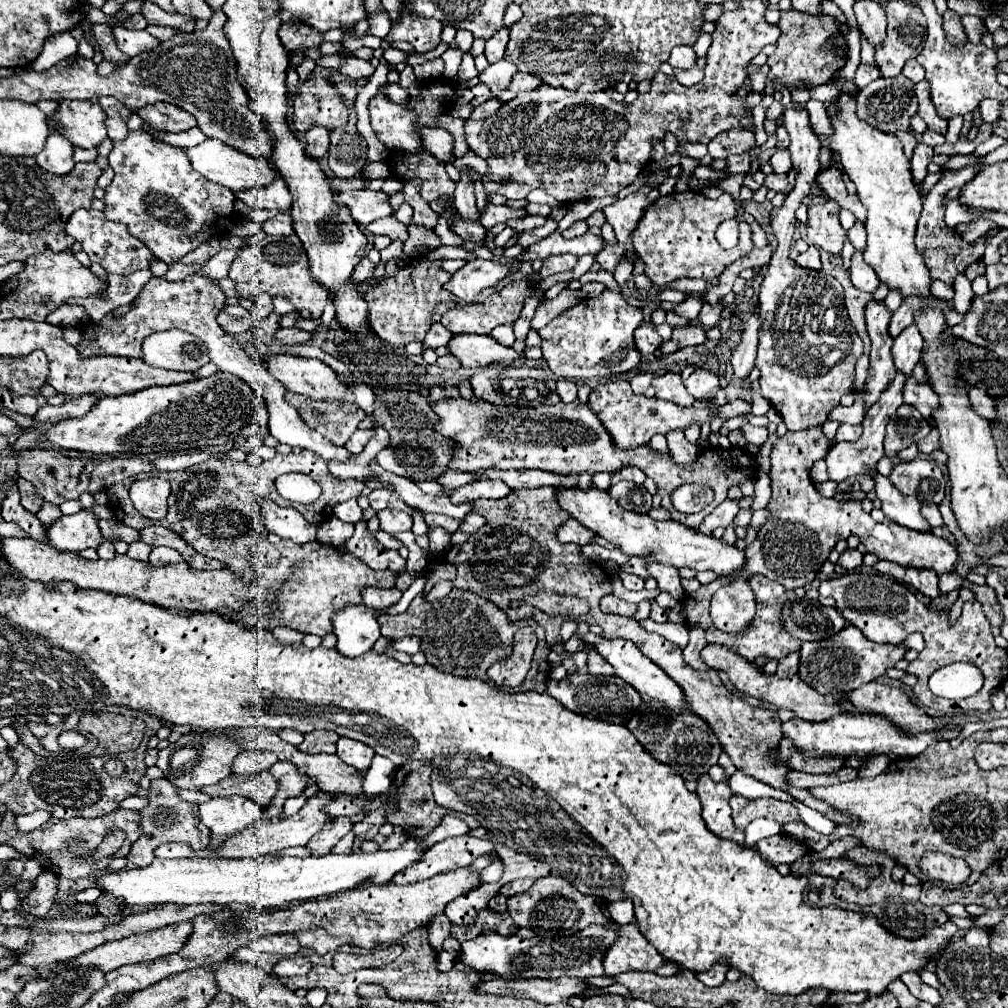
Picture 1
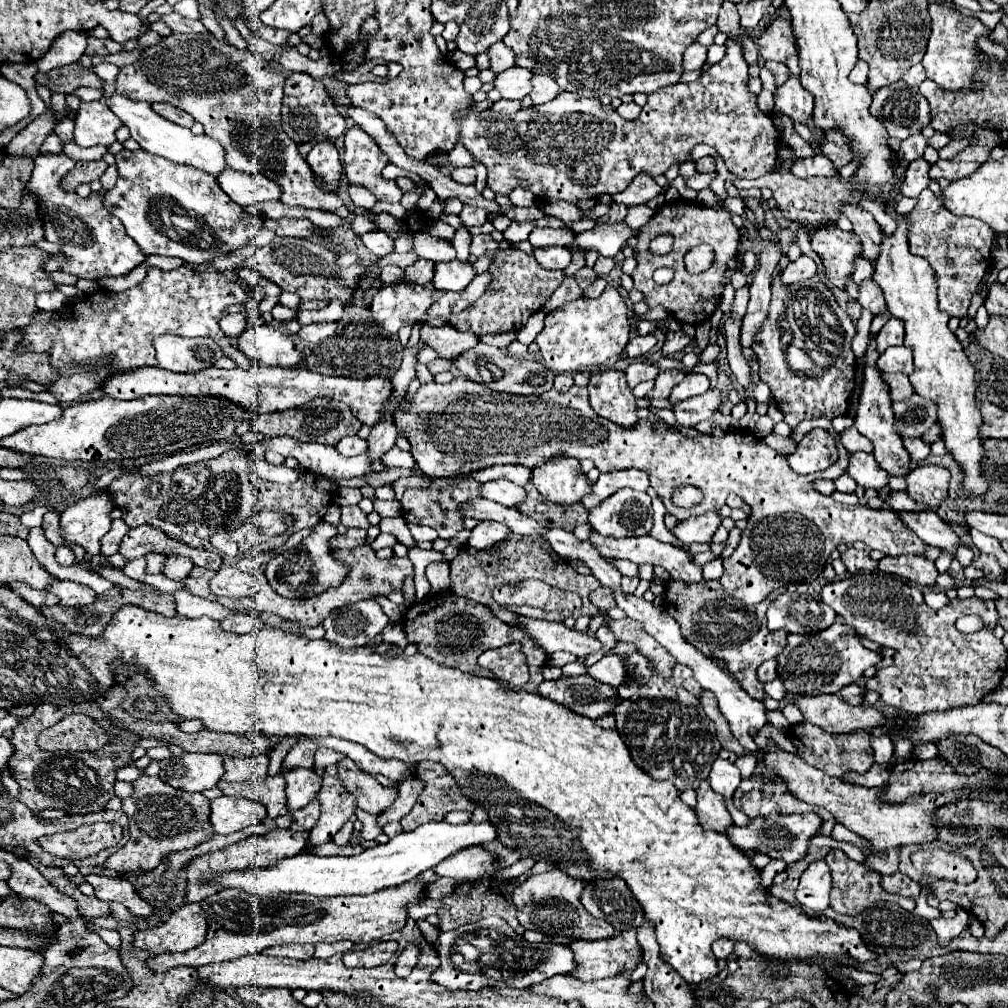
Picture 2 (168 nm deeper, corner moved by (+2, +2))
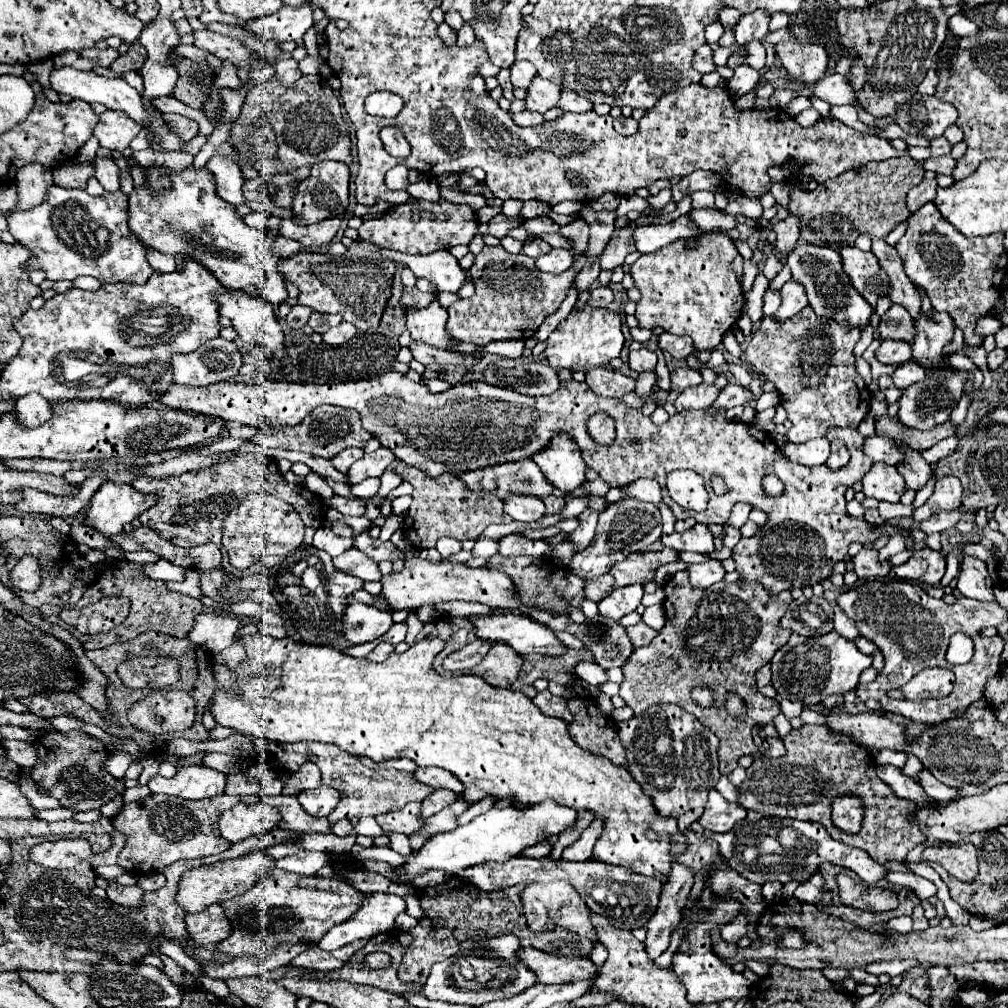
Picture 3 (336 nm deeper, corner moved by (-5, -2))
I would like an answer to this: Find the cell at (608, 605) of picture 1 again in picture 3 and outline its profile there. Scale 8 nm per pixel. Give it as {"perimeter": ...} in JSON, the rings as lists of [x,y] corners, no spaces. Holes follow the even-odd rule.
{"perimeter":[[[610,573],[598,577],[598,579],[590,579],[586,583],[586,597],[594,603],[600,603],[602,599],[606,599],[610,593],[614,591],[614,577]]]}

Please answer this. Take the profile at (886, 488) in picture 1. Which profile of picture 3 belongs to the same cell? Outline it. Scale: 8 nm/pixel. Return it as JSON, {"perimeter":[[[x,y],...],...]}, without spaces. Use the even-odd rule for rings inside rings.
{"perimeter":[[[964,555],[960,563],[960,575],[956,587],[964,597],[978,599],[978,601],[994,601],[992,579],[986,571],[986,563],[978,557]]]}

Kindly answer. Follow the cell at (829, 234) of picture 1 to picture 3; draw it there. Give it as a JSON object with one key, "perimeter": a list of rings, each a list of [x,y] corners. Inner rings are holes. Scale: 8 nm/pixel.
{"perimeter":[[[852,245],[842,247],[840,251],[844,273],[848,275],[854,289],[874,307],[876,299],[888,295],[888,277],[880,269],[874,253],[860,251]]]}

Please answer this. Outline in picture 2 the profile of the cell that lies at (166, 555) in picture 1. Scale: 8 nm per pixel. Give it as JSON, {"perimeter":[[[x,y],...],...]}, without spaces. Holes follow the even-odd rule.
{"perimeter":[[[167,557],[163,573],[169,579],[173,579],[173,581],[183,581],[191,573],[193,567],[195,565],[191,563],[191,559],[185,559],[185,557]]]}

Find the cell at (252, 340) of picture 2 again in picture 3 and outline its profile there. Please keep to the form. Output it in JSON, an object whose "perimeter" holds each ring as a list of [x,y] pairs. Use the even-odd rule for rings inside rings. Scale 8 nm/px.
{"perimeter":[[[228,291],[226,295],[218,297],[218,303],[220,303],[220,315],[224,315],[232,321],[232,327],[236,329],[238,337],[244,343],[254,343],[254,345],[264,347],[268,357],[272,357],[272,359],[282,361],[286,357],[284,331],[274,317],[272,305],[264,297],[252,297],[252,295],[246,295],[244,291]]]}

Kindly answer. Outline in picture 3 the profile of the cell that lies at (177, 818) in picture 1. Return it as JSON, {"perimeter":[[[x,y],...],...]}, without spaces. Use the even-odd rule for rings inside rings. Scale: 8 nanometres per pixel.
{"perimeter":[[[152,793],[142,801],[126,803],[122,811],[112,819],[112,825],[124,835],[128,835],[128,843],[118,855],[118,865],[132,875],[146,875],[160,873],[164,871],[164,867],[180,859],[198,859],[226,851],[230,843],[220,837],[218,819],[226,809],[234,807],[238,801],[238,797],[226,793],[200,801]]]}

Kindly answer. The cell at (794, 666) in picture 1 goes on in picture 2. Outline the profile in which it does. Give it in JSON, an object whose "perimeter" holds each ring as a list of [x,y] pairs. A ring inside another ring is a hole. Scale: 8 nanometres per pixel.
{"perimeter":[[[771,659],[771,661],[765,661],[761,663],[761,667],[757,669],[757,677],[761,679],[761,683],[769,683],[769,681],[775,681],[777,679],[777,661]]]}

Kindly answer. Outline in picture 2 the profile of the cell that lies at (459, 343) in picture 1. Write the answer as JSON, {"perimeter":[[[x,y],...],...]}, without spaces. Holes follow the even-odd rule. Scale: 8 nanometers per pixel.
{"perimeter":[[[423,321],[421,341],[427,347],[435,349],[439,353],[439,357],[455,359],[461,353],[465,353],[467,349],[475,347],[479,343],[479,337],[473,333],[461,333],[461,331],[453,329],[449,323],[445,323],[441,327],[431,327],[427,321]]]}

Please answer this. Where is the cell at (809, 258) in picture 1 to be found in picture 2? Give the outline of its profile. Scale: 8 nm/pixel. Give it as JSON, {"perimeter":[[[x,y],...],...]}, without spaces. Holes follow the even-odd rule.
{"perimeter":[[[801,255],[797,261],[789,263],[783,273],[781,273],[781,283],[783,285],[795,285],[795,283],[801,283],[801,281],[807,281],[811,279],[813,275],[817,273],[817,265],[811,257],[807,255]]]}

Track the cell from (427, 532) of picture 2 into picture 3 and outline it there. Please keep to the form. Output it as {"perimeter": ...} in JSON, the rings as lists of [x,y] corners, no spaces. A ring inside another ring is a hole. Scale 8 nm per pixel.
{"perimeter":[[[442,537],[442,539],[438,539],[436,549],[438,549],[438,553],[440,553],[440,555],[448,557],[450,553],[458,553],[458,551],[462,549],[462,543],[460,543],[460,541],[456,541],[456,539],[452,539],[452,537]]]}

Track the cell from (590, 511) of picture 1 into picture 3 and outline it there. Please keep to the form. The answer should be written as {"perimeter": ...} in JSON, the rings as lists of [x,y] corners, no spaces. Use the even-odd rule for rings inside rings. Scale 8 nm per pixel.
{"perimeter":[[[556,435],[550,441],[550,449],[534,455],[532,461],[542,469],[548,483],[562,493],[576,491],[586,479],[586,463],[568,435]]]}

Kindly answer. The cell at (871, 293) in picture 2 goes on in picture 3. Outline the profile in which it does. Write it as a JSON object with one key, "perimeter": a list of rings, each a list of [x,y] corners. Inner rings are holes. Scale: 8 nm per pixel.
{"perimeter":[[[892,305],[882,317],[878,325],[880,337],[882,339],[904,339],[912,341],[914,337],[914,327],[912,327],[912,317],[902,305]]]}

